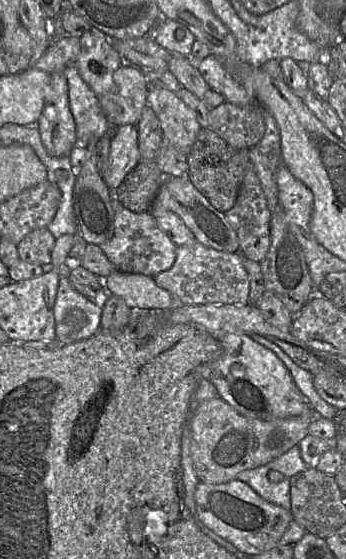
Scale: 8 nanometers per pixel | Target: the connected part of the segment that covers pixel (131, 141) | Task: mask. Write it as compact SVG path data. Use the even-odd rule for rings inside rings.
M127 124L115 126L113 129L110 140L109 168L103 176L104 183L112 192L140 161L137 127Z

